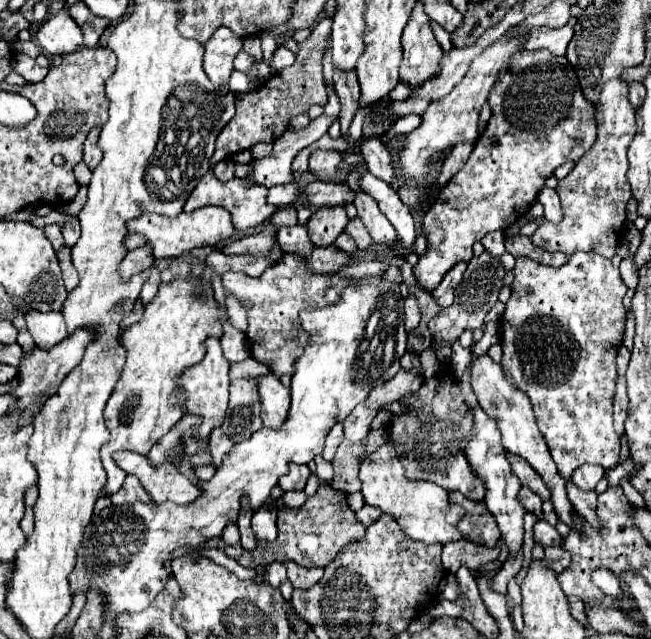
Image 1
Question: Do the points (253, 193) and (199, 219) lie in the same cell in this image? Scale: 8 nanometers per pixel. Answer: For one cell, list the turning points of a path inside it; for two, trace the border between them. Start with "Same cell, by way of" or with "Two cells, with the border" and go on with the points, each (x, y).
Two cells, with the border (183, 211), (193, 212), (193, 210), (208, 205), (221, 206), (221, 208), (231, 213), (236, 234)

